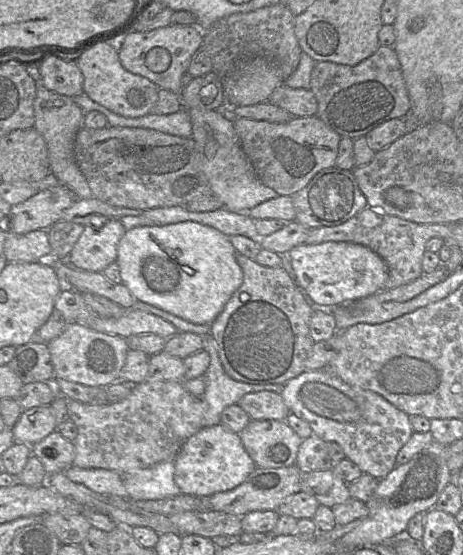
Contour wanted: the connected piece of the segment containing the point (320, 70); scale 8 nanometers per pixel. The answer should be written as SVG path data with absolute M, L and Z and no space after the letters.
M379 46L377 51L357 65L330 61L315 64L310 90L317 99L316 116L341 137L364 137L375 127L410 113L411 104L401 64L393 47Z

